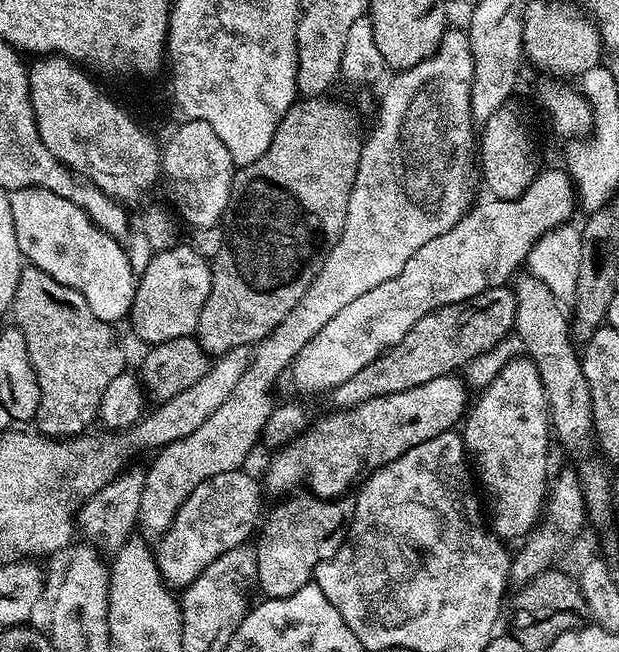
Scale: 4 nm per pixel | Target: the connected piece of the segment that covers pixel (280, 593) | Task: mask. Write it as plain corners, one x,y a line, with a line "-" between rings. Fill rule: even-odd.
307,490
281,500
284,501
269,516
267,513
263,517
262,527
254,544
256,582
259,591
264,591
263,595
270,600
286,598
302,590
302,586
313,583
316,567
323,560
334,558
334,554
338,554
343,546
356,509
355,499
322,500

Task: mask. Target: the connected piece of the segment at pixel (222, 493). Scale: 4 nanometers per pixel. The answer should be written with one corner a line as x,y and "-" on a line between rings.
244,470
214,474
214,478
206,478
206,482
199,484
186,502
182,502
163,536
155,541
156,566
165,584
183,590
206,570
206,566
210,566
210,562
214,562
214,558
226,554
226,550
247,545
262,520
260,492
261,481
247,476

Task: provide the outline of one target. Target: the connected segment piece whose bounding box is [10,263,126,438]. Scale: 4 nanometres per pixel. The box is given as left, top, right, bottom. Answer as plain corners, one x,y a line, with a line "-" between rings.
25,263
18,274
18,290
14,290
10,316
16,319
13,320
15,327
22,330
22,338
26,338
26,350
30,350
30,362
38,378
40,401
35,427
49,438
71,438
87,433
91,429
88,427
97,423
106,386
110,386
110,382
114,382
114,378
118,378
118,374
126,368
124,352
112,333
113,325
99,320
78,290
62,286
62,282
54,282
46,270
38,270
38,266
30,263

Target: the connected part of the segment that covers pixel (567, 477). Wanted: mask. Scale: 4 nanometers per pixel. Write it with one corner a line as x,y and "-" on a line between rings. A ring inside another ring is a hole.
575,467
564,468
560,472
560,477
557,480
555,477
551,481
550,491
546,497
546,511
541,515
536,527
528,533
526,539
519,545
519,547
521,546
520,553
515,553
512,556
511,583
516,586
523,586
538,574
549,571
555,565
552,563
575,542
576,535
583,528
586,528
586,517
580,474

